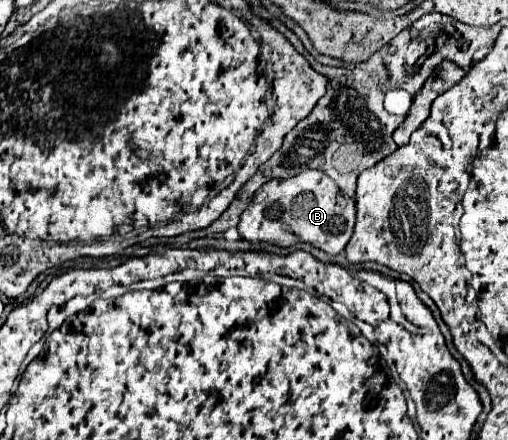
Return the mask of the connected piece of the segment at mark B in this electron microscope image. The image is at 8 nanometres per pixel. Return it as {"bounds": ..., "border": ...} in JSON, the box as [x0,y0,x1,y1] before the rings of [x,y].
{"bounds":[238,169,356,255],"border":[[[306,169],[290,179],[274,179],[262,185],[248,209],[240,215],[238,233],[248,243],[272,243],[290,247],[294,243],[310,243],[328,255],[344,251],[352,237],[356,221],[354,201],[338,193],[336,183],[316,169]]]}

